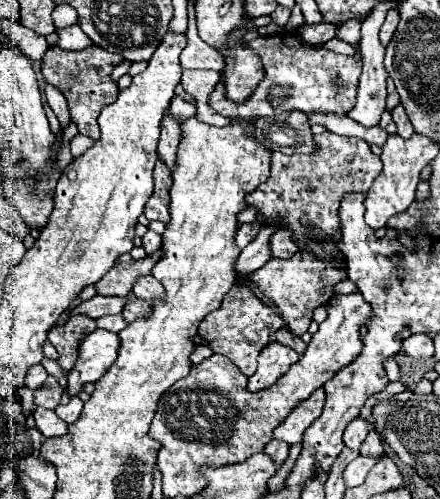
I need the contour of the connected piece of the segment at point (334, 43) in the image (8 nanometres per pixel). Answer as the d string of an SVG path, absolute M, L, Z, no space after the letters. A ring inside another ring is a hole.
M330 39L328 43L323 44L325 49L333 51L334 53L346 53L346 55L354 55L354 47L340 41L340 39Z

